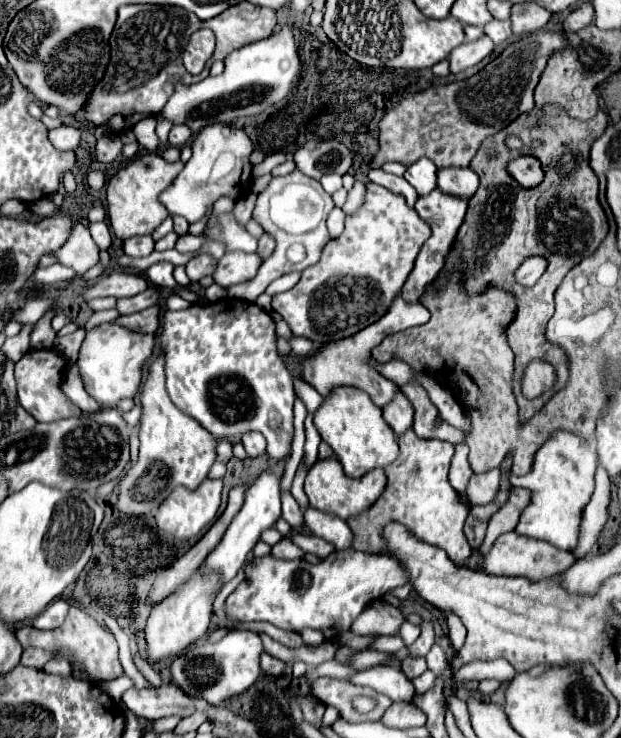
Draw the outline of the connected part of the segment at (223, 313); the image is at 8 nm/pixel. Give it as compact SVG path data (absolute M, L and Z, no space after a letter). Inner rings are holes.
M221 299L213 305L191 305L187 311L165 311L161 349L165 351L167 393L213 437L241 437L245 431L259 431L267 441L267 455L279 463L291 457L293 441L293 377L281 361L275 345L275 323L255 303Z

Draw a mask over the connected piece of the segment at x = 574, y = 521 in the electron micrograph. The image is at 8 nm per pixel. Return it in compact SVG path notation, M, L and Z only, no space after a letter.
M557 431L535 455L531 473L525 477L511 475L513 485L529 487L532 496L529 505L521 513L515 529L519 535L535 537L551 543L563 551L573 551L577 545L577 531L581 523L581 511L593 495L593 475L597 467L595 445L583 441L581 437Z

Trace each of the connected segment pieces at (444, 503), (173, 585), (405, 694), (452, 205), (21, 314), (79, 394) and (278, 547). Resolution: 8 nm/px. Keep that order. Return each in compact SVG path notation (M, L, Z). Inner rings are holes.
M411 429L405 431L405 435L399 435L399 447L399 459L383 469L387 475L387 487L381 499L373 503L369 511L347 519L347 525L353 531L351 547L365 553L389 555L386 543L381 539L381 531L389 521L399 521L425 543L441 547L451 561L461 565L471 555L469 541L463 535L463 523L469 509L459 503L459 495L447 477L454 446L437 439L419 439Z
M233 487L229 493L229 503L227 509L221 513L221 517L211 525L211 529L183 555L179 557L173 565L169 565L167 569L163 569L151 591L149 591L149 599L147 605L155 607L157 603L161 603L161 599L169 597L177 587L181 587L181 583L185 583L185 579L189 579L189 575L193 575L197 571L197 567L201 567L201 563L205 561L205 557L209 555L209 551L219 543L219 539L223 537L225 529L229 527L231 519L237 515L237 511L241 509L245 499L245 487Z
M375 667L353 675L349 681L355 685L367 685L379 693L385 693L393 701L411 701L415 695L415 689L405 679L405 673L391 667Z
M439 189L431 191L429 195L425 197L419 197L417 203L415 203L415 211L419 213L419 217L429 223L431 227L431 237L425 241L417 261L415 261L415 267L409 275L409 279L405 281L403 285L403 291L401 291L401 297L407 301L407 303L415 303L421 299L421 295L425 293L425 287L437 277L437 273L441 271L441 267L445 265L445 257L447 253L451 251L451 245L455 241L455 235L463 223L463 217L465 217L465 211L467 211L467 201L459 199L459 197L451 197Z
M49 297L35 299L31 303L25 303L25 307L21 311L17 311L17 315L13 315L13 319L19 321L21 325L25 325L25 323L35 325L43 317L43 313L53 307L53 303L55 303L55 299L49 299Z
M71 365L65 375L63 375L63 383L61 383L65 395L83 411L83 413L93 413L93 411L99 411L101 405L87 395L87 391L83 389L83 383L81 383L81 375L77 371L77 365Z
M283 537L279 543L273 545L271 555L277 559L299 559L303 557L303 551L289 537Z

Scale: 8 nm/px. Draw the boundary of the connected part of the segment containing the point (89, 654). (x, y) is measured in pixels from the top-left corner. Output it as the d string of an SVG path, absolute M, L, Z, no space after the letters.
M77 607L69 609L65 623L57 629L39 631L31 625L23 625L23 627L17 627L15 637L23 647L35 645L35 647L53 651L55 659L67 659L69 661L67 655L77 655L77 663L85 663L85 671L89 671L89 675L97 675L99 681L107 681L107 679L115 679L115 677L123 675L123 667L121 667L119 657L117 657L115 637L109 631L105 631L93 617L89 617L85 611L81 611Z

